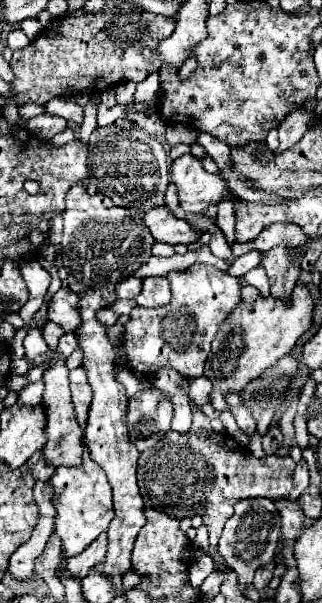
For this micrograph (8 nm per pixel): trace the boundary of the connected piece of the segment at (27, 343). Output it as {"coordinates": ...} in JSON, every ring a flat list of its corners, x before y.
{"coordinates":[[31,329,26,335,23,346,25,349,25,358,32,363,33,359,39,355,47,352,48,346,39,329]]}

